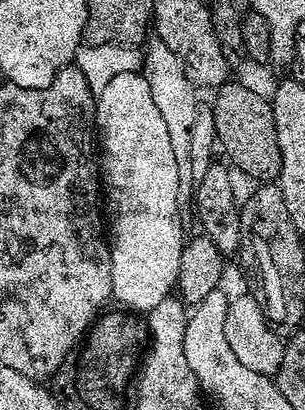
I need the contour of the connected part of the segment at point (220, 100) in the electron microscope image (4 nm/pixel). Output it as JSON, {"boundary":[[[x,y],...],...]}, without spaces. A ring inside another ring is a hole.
{"boundary":[[[234,81],[224,83],[214,95],[211,119],[215,122],[215,135],[219,138],[220,145],[227,150],[226,158],[232,164],[235,162],[249,178],[259,179],[255,181],[274,180],[281,169],[281,149],[277,145],[277,125],[273,125],[270,98]]]}

